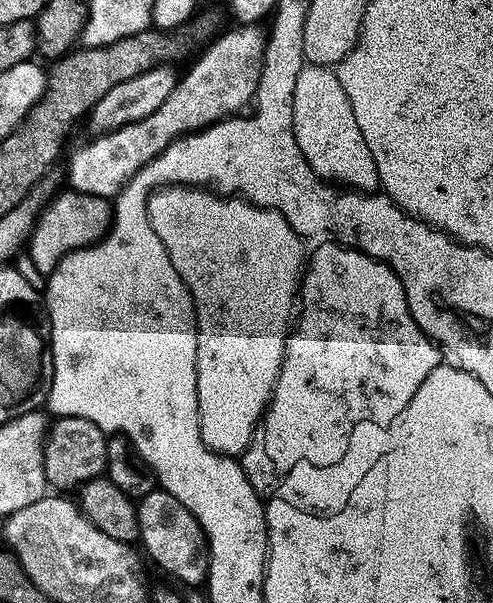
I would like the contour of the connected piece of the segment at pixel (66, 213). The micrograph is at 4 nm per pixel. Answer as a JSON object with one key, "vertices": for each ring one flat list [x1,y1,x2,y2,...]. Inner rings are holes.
{"vertices":[[71,188,64,191,41,209,36,224,26,243,26,255,34,262,38,272,47,276,53,274,57,264,72,254,100,241,112,224,113,203,102,196,90,196]]}

